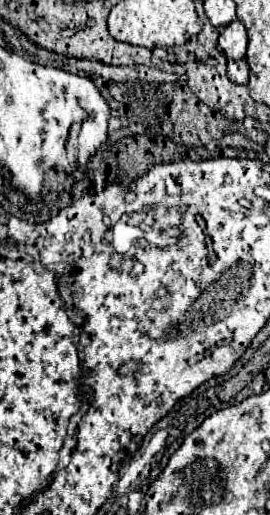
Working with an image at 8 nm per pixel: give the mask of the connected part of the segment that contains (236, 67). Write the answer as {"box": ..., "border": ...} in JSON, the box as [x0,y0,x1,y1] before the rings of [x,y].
{"box":[227,59,249,85],"border":[[[239,59],[239,61],[229,61],[229,69],[227,69],[227,75],[233,83],[237,85],[247,85],[249,81],[249,65],[245,59]]]}

